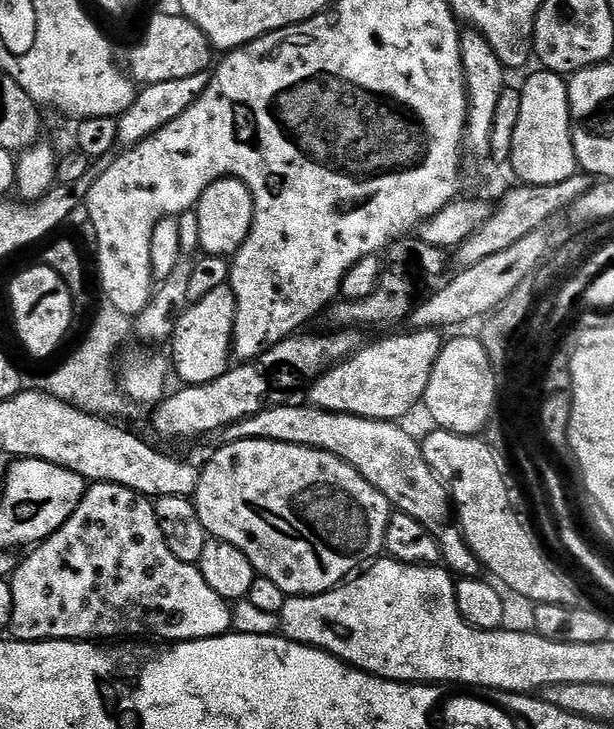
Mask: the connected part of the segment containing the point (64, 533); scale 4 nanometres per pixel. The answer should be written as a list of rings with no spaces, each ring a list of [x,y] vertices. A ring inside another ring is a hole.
[[[95,482],[89,483],[84,489],[84,497],[78,502],[76,509],[61,528],[57,529],[52,536],[47,536],[39,544],[35,545],[31,549],[32,552],[28,557],[21,559],[17,563],[16,571],[12,573],[10,577],[10,583],[12,586],[12,594],[14,596],[14,608],[13,613],[10,614],[10,622],[8,623],[7,631],[10,633],[13,640],[25,640],[26,642],[38,642],[39,640],[83,640],[85,642],[112,642],[117,638],[151,638],[156,642],[179,642],[182,640],[205,640],[211,636],[222,636],[225,632],[232,628],[232,608],[229,601],[222,599],[218,594],[214,594],[214,590],[210,590],[210,585],[206,583],[206,578],[202,578],[199,567],[195,564],[187,564],[182,562],[182,558],[174,558],[174,554],[170,550],[170,546],[166,546],[166,538],[162,538],[162,530],[158,526],[158,518],[156,517],[155,503],[149,497],[143,496],[141,492],[135,492],[130,490],[126,486],[118,486],[117,484],[111,484],[110,482],[102,482],[97,484]]]

